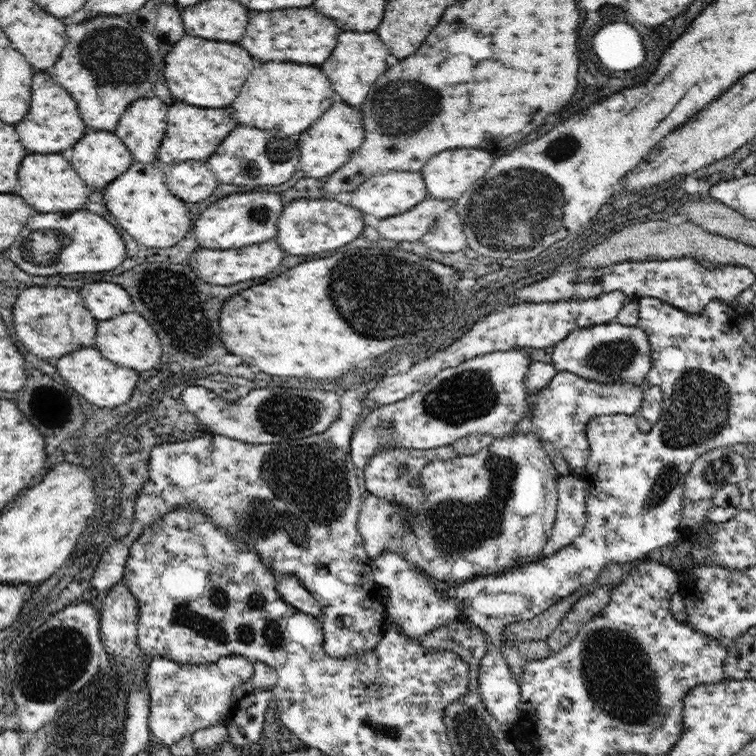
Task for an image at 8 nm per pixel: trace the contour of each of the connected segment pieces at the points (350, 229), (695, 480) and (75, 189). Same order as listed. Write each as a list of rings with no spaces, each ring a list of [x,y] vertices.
[[[298,198],[298,200],[292,200],[280,214],[276,242],[282,246],[284,252],[294,254],[294,256],[318,254],[318,252],[346,246],[348,242],[360,236],[364,226],[364,218],[360,214],[360,209],[351,204],[338,204],[336,200],[330,200],[330,198],[326,200]]]
[[[718,447],[709,450],[693,462],[692,468],[686,476],[685,496],[691,501],[704,500],[704,498],[710,499],[727,484],[737,484],[740,485],[740,488],[746,487],[748,464],[749,461],[738,454],[736,450],[733,450],[732,447]]]
[[[30,154],[22,160],[18,172],[18,186],[16,194],[20,194],[26,204],[36,206],[40,212],[60,212],[60,210],[80,210],[84,208],[88,194],[86,184],[74,172],[70,160],[60,154]]]

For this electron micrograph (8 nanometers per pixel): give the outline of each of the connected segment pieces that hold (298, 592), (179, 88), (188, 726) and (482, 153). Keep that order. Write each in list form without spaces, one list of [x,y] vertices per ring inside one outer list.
[[[291,574],[287,577],[278,575],[275,579],[277,580],[276,589],[286,603],[306,614],[312,614],[316,618],[321,614],[322,607],[296,575]]]
[[[184,36],[166,54],[164,76],[168,88],[180,102],[202,106],[202,108],[224,108],[234,102],[240,94],[242,84],[254,70],[248,50],[232,42],[212,42],[196,36]]]
[[[239,654],[224,656],[212,664],[180,664],[163,656],[150,658],[146,681],[150,689],[149,722],[152,734],[170,746],[199,728],[225,722],[229,716],[234,690],[254,674],[254,661]]]
[[[444,150],[431,156],[420,171],[428,195],[458,200],[490,166],[492,156],[486,150]]]

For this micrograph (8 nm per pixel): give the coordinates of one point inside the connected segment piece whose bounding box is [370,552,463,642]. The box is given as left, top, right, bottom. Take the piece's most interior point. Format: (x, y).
(418, 605)

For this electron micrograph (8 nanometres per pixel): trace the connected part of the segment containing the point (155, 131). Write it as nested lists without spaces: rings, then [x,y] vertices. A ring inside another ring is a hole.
[[[140,98],[136,102],[132,102],[128,106],[128,110],[119,118],[118,124],[114,133],[118,135],[130,153],[132,153],[133,160],[138,162],[154,162],[158,158],[158,146],[160,140],[166,132],[166,112],[168,112],[168,104],[162,102],[160,98]]]

